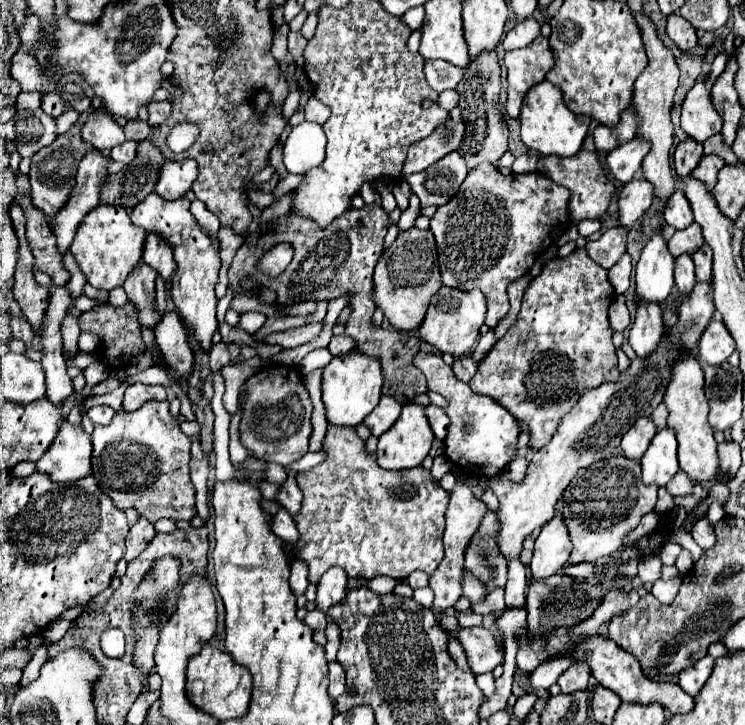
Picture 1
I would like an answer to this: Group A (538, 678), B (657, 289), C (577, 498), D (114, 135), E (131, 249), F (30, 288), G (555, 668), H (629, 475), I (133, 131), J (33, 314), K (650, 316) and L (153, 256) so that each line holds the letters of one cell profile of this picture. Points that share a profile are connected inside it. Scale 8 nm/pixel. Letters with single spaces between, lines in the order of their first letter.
A G
B
C H
D
E
F J
I
K
L

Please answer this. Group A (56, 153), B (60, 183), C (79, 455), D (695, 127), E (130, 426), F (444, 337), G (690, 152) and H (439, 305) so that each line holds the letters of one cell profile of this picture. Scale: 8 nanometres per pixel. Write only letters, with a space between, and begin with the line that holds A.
A B
C
D
E
F H
G

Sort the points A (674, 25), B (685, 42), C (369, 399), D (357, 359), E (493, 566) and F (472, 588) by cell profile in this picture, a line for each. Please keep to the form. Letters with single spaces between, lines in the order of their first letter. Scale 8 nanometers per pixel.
A B
C D
E
F

